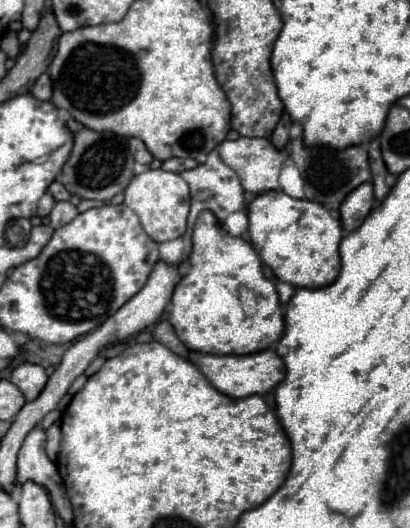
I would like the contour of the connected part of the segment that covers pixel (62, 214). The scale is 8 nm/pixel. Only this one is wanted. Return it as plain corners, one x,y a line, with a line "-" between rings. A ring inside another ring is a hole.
58,201
50,213
50,225
58,229
62,225
68,225
76,215
78,215
78,209
70,201

